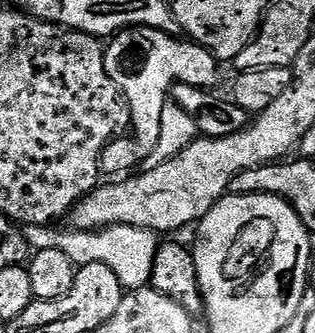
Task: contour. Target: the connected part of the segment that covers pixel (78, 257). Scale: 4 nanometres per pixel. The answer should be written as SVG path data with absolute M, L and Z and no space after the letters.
M46 225L23 226L24 238L29 250L46 251L47 249L57 249L62 251L62 255L67 255L78 267L89 265L90 263L102 263L106 267L110 267L110 271L114 271L114 275L118 275L120 284L124 286L125 290L142 289L151 282L154 255L156 254L156 246L158 244L157 234L153 233L151 229L143 229L134 225L108 225L105 229L56 228L60 227L49 227Z

